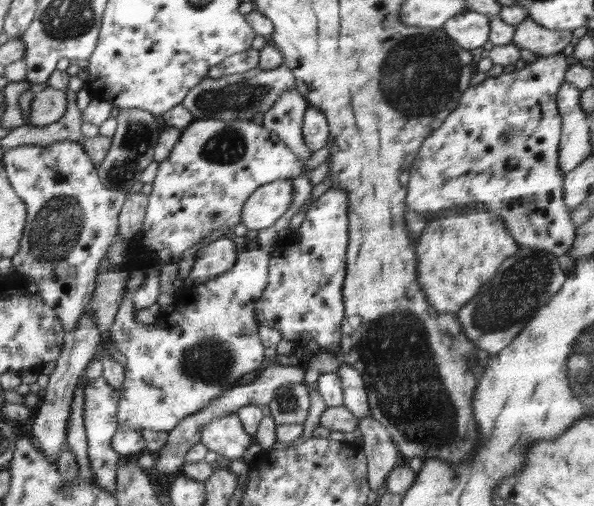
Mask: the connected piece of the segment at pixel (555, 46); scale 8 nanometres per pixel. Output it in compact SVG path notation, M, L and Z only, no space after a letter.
M527 17L515 25L512 43L519 49L530 50L538 57L545 57L565 53L572 38L572 31L551 30Z

